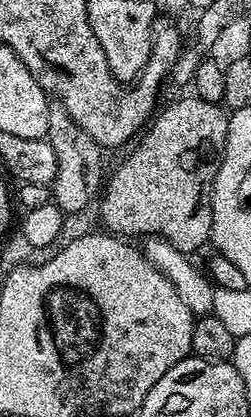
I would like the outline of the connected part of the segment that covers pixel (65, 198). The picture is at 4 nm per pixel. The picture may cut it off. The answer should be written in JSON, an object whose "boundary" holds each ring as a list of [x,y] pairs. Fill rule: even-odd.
{"boundary":[[[55,102],[48,105],[46,138],[54,148],[54,158],[58,158],[58,170],[50,185],[51,199],[66,214],[81,212],[101,195],[102,185],[106,180],[105,153],[94,142],[94,138],[90,138],[90,134],[86,134],[86,130],[82,130],[82,126],[78,126],[78,122],[70,118],[70,114],[66,114],[62,105]]]}

